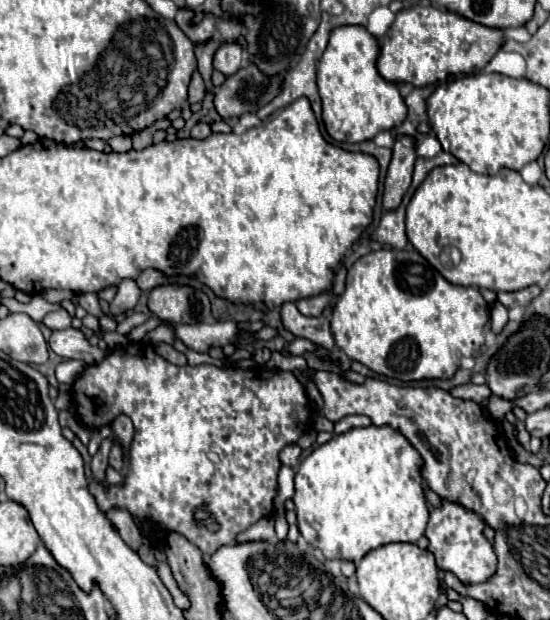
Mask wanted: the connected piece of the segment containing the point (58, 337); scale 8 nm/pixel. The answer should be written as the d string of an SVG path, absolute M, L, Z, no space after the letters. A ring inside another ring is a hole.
M66 328L66 330L58 330L52 332L48 346L52 348L52 352L56 352L62 358L74 358L74 360L82 360L86 364L94 364L94 362L102 362L102 358L106 358L108 352L94 348L86 342L84 334L76 328Z

